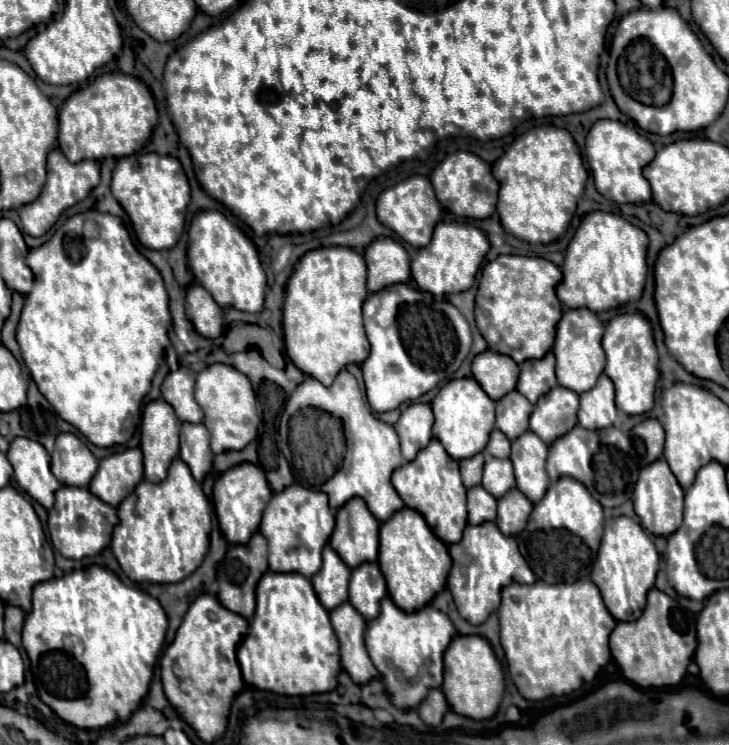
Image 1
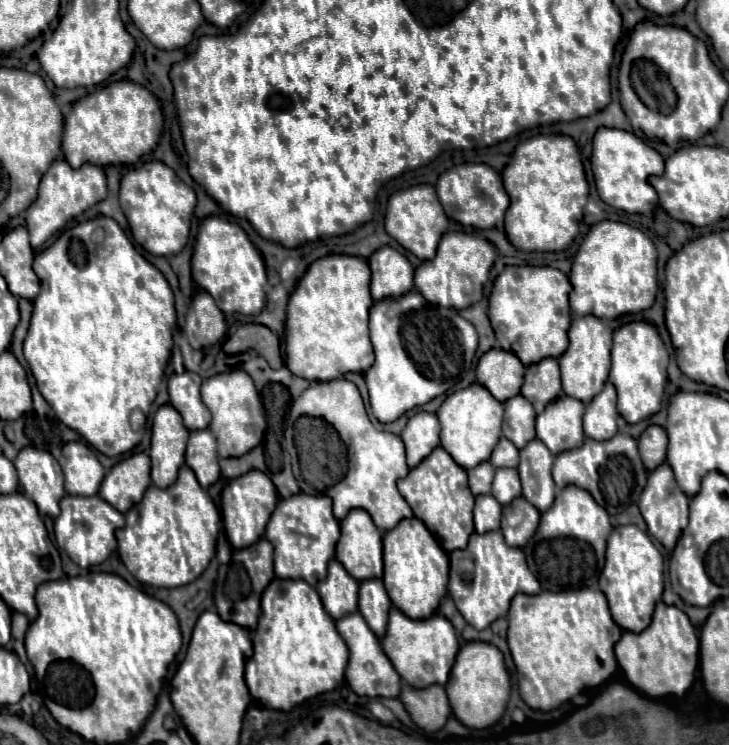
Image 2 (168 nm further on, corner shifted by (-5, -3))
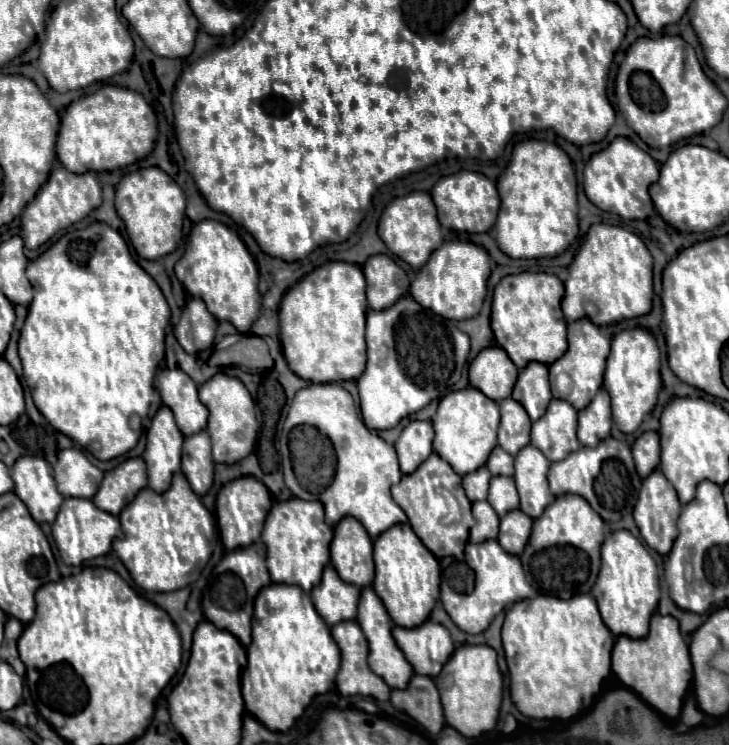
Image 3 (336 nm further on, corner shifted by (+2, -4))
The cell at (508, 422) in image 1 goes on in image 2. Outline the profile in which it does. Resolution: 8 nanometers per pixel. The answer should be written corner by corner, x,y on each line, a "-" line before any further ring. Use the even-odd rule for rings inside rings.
514,396
512,400
504,402
504,424
502,434
516,444
516,448
524,448
528,440
534,440
534,424
536,424
536,412
524,396

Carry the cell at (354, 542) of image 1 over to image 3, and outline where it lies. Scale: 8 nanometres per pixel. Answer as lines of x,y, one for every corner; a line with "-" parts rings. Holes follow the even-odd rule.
343,517
335,527
331,541
331,563
343,581
365,587
373,585
373,541
355,517

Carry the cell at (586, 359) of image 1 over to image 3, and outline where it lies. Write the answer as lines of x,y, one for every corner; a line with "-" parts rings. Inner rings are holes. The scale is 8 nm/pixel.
583,317
567,325
567,341
569,347
565,355
549,365
551,389
553,389
553,397
569,401
575,409
583,409
585,405
589,405
589,401
593,399
593,395
603,383
605,357
609,355
609,337
605,337
589,317

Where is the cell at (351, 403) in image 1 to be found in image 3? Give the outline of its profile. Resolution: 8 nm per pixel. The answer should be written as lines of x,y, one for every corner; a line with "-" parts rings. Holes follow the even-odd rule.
339,383
309,385
291,401
289,415
285,419
285,431
297,425
313,425
325,433
337,451
337,473
333,483
319,495
325,507
325,521
333,527
341,517
357,517
371,539
377,539
385,529
397,523
407,523
403,509
391,497
391,485
401,479
395,447
373,435
359,419
353,397

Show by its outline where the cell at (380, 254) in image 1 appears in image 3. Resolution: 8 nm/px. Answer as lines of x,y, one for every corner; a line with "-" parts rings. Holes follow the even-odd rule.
373,255
363,265
367,279
367,303
371,309
385,309
409,293
407,273
389,257

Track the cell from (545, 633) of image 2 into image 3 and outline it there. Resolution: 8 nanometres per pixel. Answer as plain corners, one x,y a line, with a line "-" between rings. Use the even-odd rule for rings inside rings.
589,593
573,595
571,599
539,595
535,599
517,601
505,615
503,649
511,671
511,699
525,717
533,719
571,719
585,705
593,705
601,689
601,681
611,671
611,649
615,637
601,621
597,603

